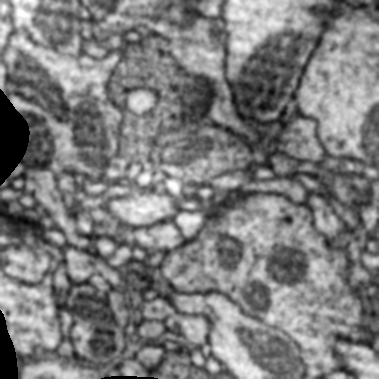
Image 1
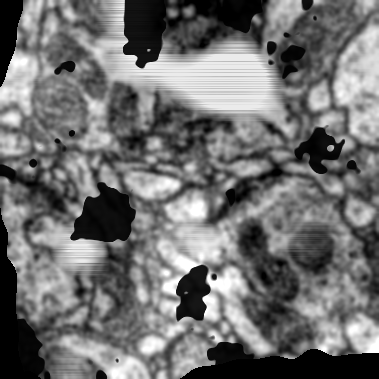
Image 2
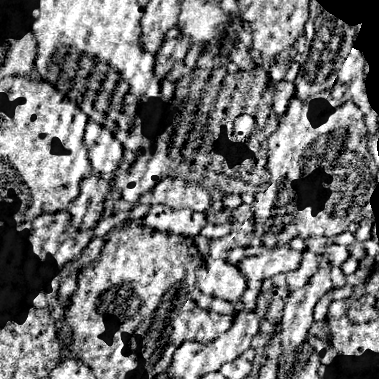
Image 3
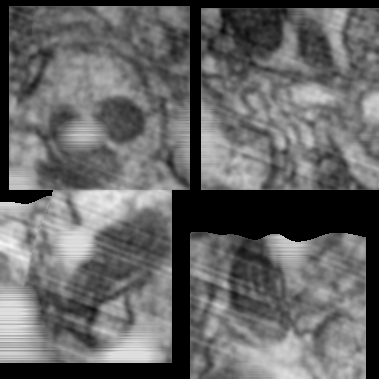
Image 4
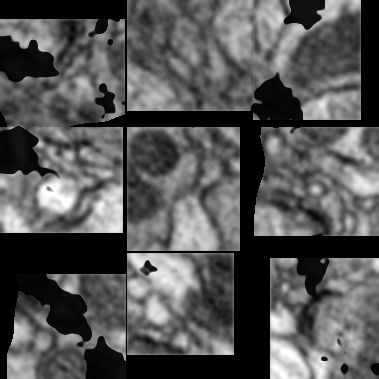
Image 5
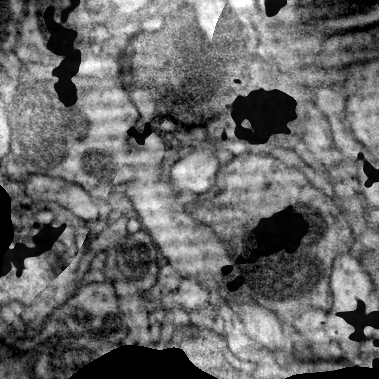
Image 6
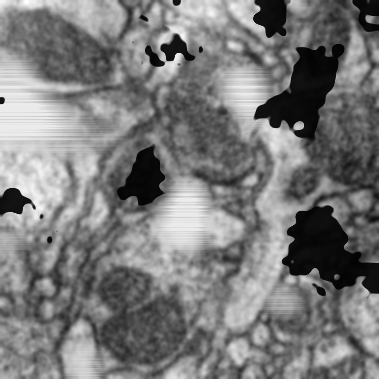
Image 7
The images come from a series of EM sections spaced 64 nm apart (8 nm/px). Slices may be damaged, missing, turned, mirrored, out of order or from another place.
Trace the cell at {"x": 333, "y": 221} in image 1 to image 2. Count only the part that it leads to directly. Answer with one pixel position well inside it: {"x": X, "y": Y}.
{"x": 360, "y": 215}

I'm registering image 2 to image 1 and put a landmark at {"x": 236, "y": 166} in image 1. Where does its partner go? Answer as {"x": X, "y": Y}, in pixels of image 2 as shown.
{"x": 265, "y": 145}

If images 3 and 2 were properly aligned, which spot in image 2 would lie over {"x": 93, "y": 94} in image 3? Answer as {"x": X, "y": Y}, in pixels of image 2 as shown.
{"x": 330, "y": 37}

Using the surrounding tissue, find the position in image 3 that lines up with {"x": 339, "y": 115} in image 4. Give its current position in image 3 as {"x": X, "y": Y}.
{"x": 261, "y": 284}

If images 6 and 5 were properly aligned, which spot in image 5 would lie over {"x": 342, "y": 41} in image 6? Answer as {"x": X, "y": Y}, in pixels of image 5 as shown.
{"x": 336, "y": 97}

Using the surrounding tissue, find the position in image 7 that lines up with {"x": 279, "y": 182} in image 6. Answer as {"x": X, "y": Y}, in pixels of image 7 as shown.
{"x": 141, "y": 244}

